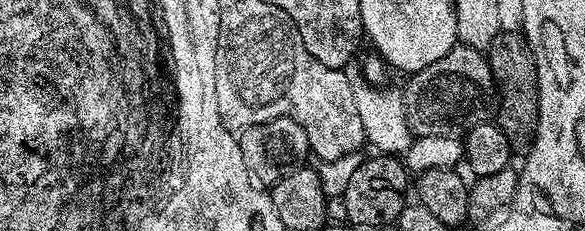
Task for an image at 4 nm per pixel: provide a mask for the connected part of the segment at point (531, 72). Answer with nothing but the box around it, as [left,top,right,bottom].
[487,31,539,154]

